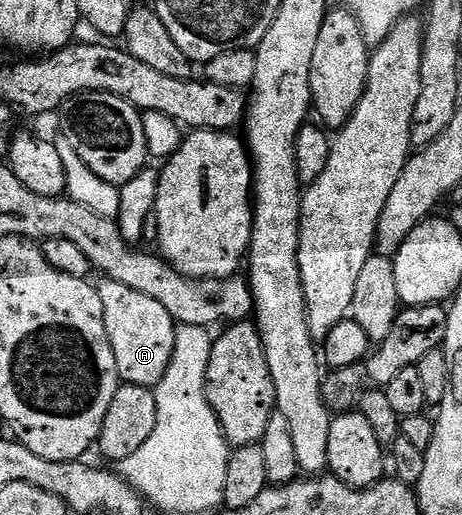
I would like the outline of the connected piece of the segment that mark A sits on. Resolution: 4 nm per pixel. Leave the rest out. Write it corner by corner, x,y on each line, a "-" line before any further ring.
105,279
96,286
103,303
103,323
107,327
107,339
111,339
111,351
115,351
117,376
124,384
153,389
171,363
171,351
175,351
175,335
178,324
163,307
163,303
143,295
143,291
131,291
123,283

